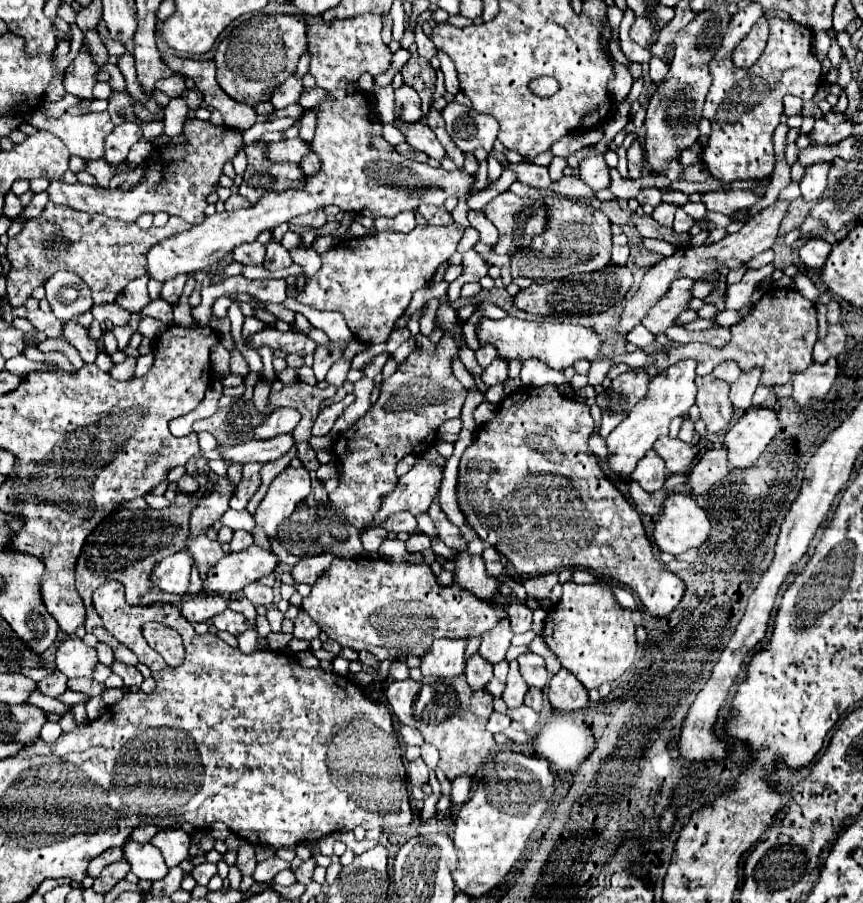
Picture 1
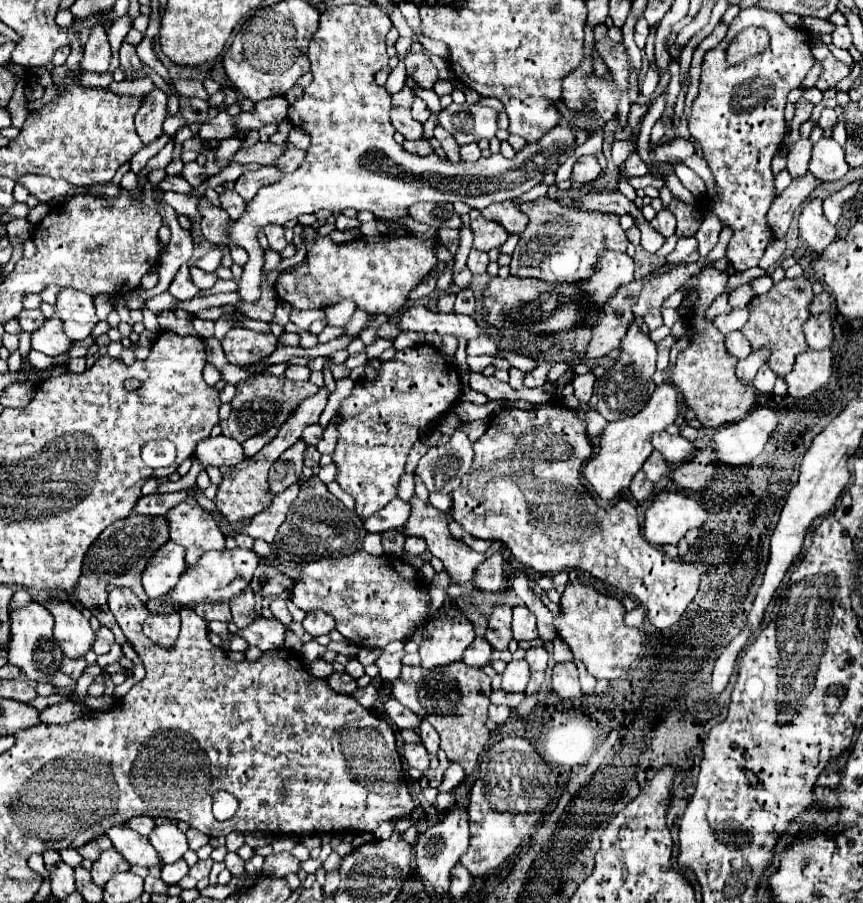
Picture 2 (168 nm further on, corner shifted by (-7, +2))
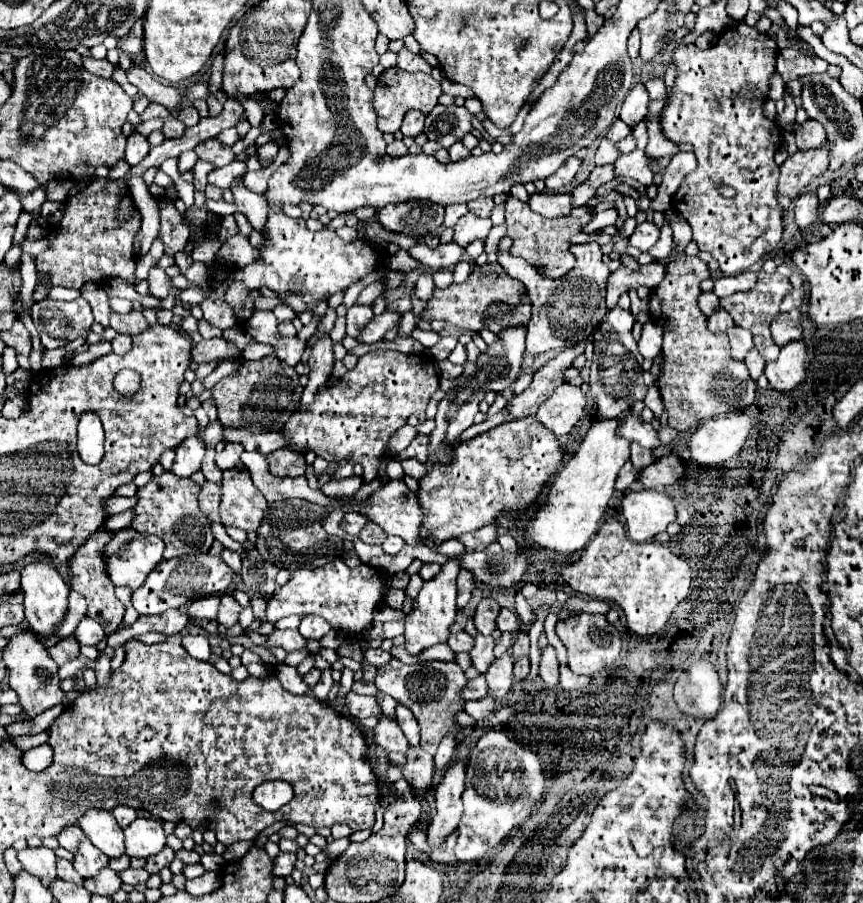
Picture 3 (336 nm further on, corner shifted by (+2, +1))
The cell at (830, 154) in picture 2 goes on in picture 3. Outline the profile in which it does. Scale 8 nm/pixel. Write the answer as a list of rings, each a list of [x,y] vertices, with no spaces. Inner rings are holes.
[[[806,119],[804,123],[800,123],[800,127],[794,131],[796,135],[796,145],[798,149],[812,149],[822,145],[822,141],[826,141],[826,131],[822,127],[822,123],[814,121],[814,119]]]

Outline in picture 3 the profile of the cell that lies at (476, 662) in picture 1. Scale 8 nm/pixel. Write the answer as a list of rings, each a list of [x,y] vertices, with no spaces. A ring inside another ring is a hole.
[[[460,631],[448,639],[448,647],[452,651],[468,651],[472,643],[474,643],[474,637],[470,637],[466,631]]]

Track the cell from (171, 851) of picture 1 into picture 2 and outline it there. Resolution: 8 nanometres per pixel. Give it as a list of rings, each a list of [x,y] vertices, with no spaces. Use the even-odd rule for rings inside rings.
[[[161,824],[151,832],[149,842],[159,852],[163,864],[173,864],[181,860],[181,856],[187,852],[187,836],[177,828],[177,824]]]

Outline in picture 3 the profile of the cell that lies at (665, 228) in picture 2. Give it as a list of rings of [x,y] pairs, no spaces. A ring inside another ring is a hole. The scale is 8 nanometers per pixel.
[[[644,221],[644,223],[640,223],[640,225],[636,227],[636,231],[632,233],[630,245],[636,247],[636,249],[640,249],[640,251],[648,251],[648,249],[658,241],[658,237],[660,237],[660,229],[658,229],[654,223]]]

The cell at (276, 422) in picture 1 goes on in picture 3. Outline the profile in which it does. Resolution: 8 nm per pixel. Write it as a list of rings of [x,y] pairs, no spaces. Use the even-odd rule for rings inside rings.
[[[226,443],[224,451],[216,455],[216,465],[226,471],[226,469],[232,469],[238,461],[240,461],[240,455],[244,453],[244,447],[238,445],[238,443]]]

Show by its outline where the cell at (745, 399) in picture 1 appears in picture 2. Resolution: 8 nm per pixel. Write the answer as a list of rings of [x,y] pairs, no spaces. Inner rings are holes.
[[[761,348],[761,350],[757,350],[757,352],[751,352],[745,360],[741,360],[741,362],[737,364],[737,378],[739,378],[743,384],[751,384],[751,382],[755,380],[755,376],[757,376],[759,368],[761,368],[763,364],[767,364],[767,360],[769,360],[767,348]]]

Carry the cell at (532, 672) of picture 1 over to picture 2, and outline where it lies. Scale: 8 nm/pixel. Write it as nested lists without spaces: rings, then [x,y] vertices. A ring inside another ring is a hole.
[[[529,648],[527,654],[525,654],[525,660],[529,662],[531,666],[531,672],[545,672],[547,670],[547,660],[549,660],[549,654],[545,648]]]

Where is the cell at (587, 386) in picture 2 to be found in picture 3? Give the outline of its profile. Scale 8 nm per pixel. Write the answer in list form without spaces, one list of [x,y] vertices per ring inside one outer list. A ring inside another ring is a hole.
[[[562,383],[556,391],[538,407],[536,419],[554,433],[556,439],[562,439],[570,429],[584,417],[586,399],[580,387]]]

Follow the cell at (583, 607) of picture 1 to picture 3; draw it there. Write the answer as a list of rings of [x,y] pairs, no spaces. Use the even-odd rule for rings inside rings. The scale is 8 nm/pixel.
[[[582,613],[578,617],[558,621],[556,633],[568,649],[570,669],[580,671],[584,675],[596,675],[600,671],[604,671],[608,665],[612,665],[614,659],[618,657],[620,645],[622,645],[618,631],[614,631],[614,627],[606,621],[604,615],[596,615],[596,613]]]

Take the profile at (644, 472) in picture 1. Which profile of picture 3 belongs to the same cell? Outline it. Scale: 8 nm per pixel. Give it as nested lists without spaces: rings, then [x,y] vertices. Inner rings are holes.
[[[636,441],[630,443],[630,461],[632,461],[632,465],[634,465],[636,469],[644,469],[644,467],[650,465],[654,459],[656,459],[656,457],[654,457],[652,451],[644,449],[644,447],[638,445]]]

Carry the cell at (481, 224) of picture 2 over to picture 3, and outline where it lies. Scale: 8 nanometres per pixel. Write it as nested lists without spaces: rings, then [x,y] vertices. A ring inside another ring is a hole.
[[[466,213],[454,225],[454,243],[458,243],[460,247],[466,247],[476,239],[486,239],[490,229],[492,229],[490,219],[480,219],[480,217],[474,217],[474,213]]]

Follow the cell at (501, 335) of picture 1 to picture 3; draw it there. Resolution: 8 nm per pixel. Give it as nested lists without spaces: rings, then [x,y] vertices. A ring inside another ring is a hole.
[[[384,311],[382,315],[374,315],[370,323],[360,331],[356,341],[358,343],[378,343],[384,337],[384,333],[390,331],[400,317],[402,317],[400,313],[390,313],[390,311]]]

